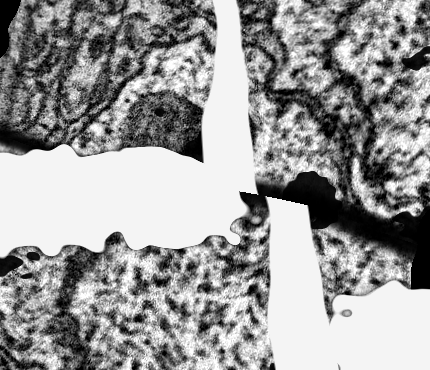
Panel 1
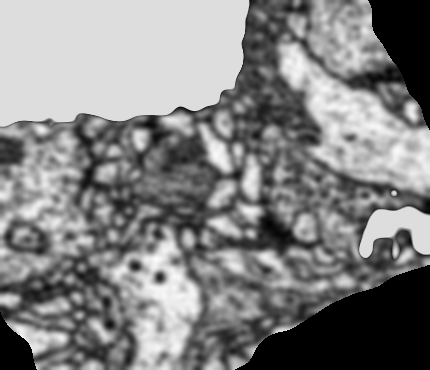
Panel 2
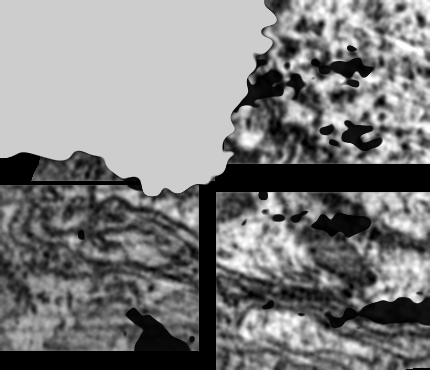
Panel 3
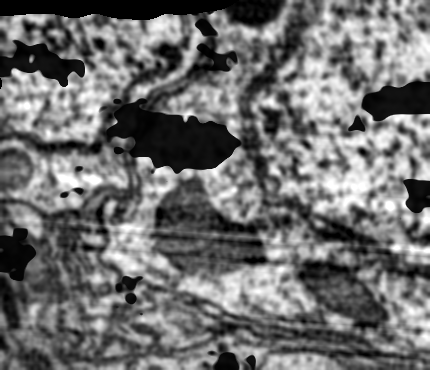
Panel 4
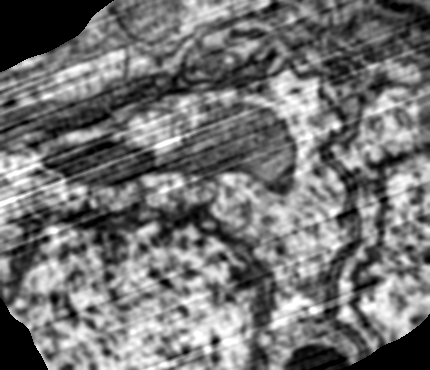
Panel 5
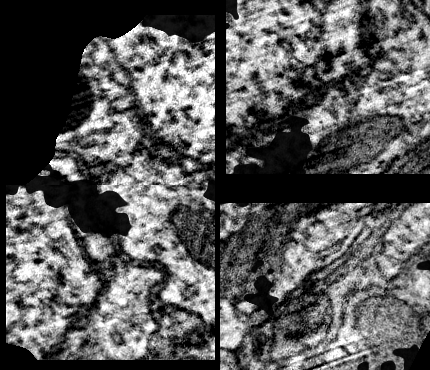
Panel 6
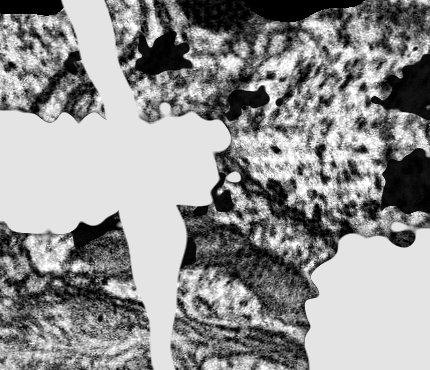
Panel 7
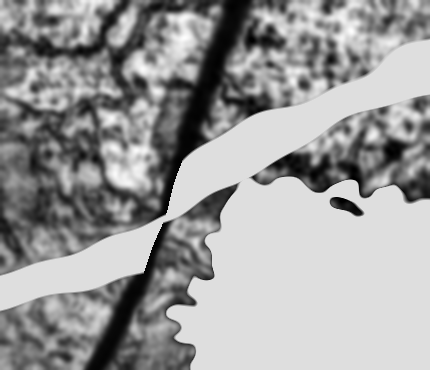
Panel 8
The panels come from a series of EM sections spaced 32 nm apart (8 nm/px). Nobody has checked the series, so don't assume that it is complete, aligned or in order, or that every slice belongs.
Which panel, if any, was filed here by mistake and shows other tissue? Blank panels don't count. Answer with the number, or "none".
2

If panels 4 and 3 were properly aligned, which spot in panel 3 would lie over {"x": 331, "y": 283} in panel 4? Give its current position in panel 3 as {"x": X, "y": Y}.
{"x": 324, "y": 242}

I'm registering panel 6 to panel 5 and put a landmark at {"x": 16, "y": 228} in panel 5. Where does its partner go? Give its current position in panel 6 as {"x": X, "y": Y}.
{"x": 395, "y": 45}

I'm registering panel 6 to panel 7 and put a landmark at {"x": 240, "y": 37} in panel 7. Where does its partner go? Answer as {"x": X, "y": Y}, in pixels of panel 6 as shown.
{"x": 104, "y": 101}

